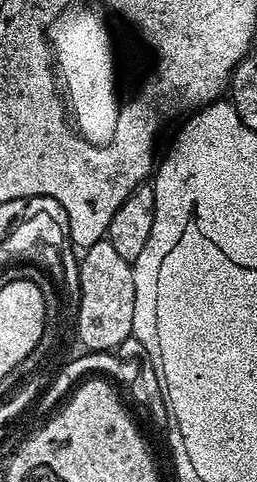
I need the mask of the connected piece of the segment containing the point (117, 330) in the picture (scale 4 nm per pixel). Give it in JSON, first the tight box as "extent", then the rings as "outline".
{"extent":[78,238,135,351],"outline":[[[106,238],[86,248],[78,259],[83,338],[87,344],[94,345],[96,351],[118,349],[119,344],[133,334],[135,291],[132,261],[121,258]]]}

